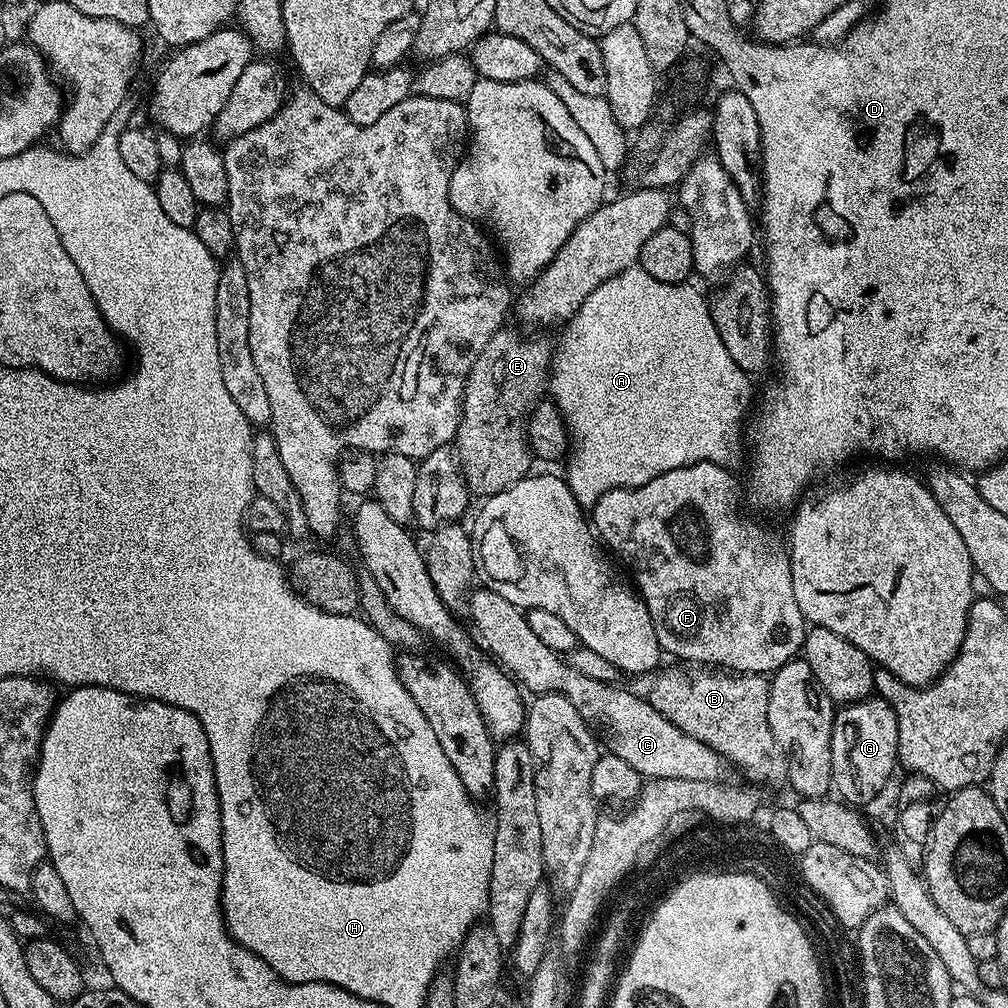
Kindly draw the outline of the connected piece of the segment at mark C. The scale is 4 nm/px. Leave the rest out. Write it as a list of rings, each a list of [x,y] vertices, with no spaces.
[[[477,587],[468,601],[468,612],[479,643],[521,689],[529,688],[532,694],[560,692],[574,704],[584,720],[608,735],[607,751],[628,762],[644,778],[692,780],[698,786],[712,786],[723,781],[720,779],[726,769],[724,757],[706,746],[706,742],[698,742],[698,738],[690,738],[690,734],[678,730],[678,726],[654,710],[643,695],[635,696],[621,686],[595,680],[571,668],[561,653],[550,650],[550,646],[535,636],[527,615],[518,606],[506,602],[502,594]]]

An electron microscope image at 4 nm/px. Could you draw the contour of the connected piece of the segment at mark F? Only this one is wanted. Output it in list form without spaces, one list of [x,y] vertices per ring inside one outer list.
[[[712,461],[698,462],[690,466],[682,466],[678,470],[670,470],[666,474],[658,474],[658,478],[650,478],[637,488],[615,488],[590,509],[590,520],[594,531],[601,541],[613,553],[624,559],[623,567],[632,571],[631,583],[643,600],[646,610],[650,610],[650,622],[654,622],[654,634],[658,634],[658,642],[665,653],[677,656],[680,660],[689,660],[692,666],[719,666],[733,674],[771,674],[777,672],[786,662],[797,659],[804,647],[806,621],[802,610],[798,610],[798,601],[794,598],[792,585],[792,567],[788,561],[789,549],[771,532],[752,520],[747,520],[740,513],[740,496],[736,493],[736,480],[723,464]]]

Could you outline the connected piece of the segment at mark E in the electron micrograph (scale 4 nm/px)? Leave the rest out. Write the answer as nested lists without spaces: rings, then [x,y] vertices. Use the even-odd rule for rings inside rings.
[[[501,330],[496,332],[490,338],[490,342],[486,342],[486,350],[482,350],[482,354],[478,354],[478,358],[474,362],[474,366],[470,370],[470,374],[466,378],[464,383],[464,398],[460,401],[460,425],[456,431],[456,438],[454,441],[454,451],[458,457],[458,463],[461,472],[464,473],[464,480],[468,484],[469,493],[480,495],[480,498],[487,498],[498,494],[502,490],[506,490],[510,486],[514,486],[519,480],[523,480],[525,476],[529,475],[531,464],[534,464],[534,457],[532,455],[532,449],[528,447],[526,436],[526,417],[537,404],[540,403],[542,397],[545,395],[548,387],[548,374],[552,366],[552,354],[554,351],[553,345],[547,344],[543,340],[543,335],[540,334],[528,334],[532,336],[520,337],[516,332],[507,332],[507,330]]]

